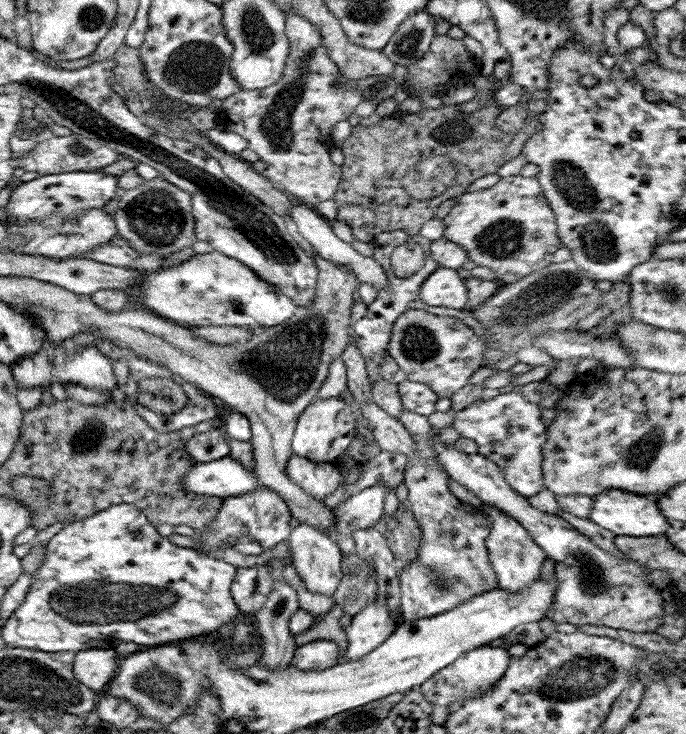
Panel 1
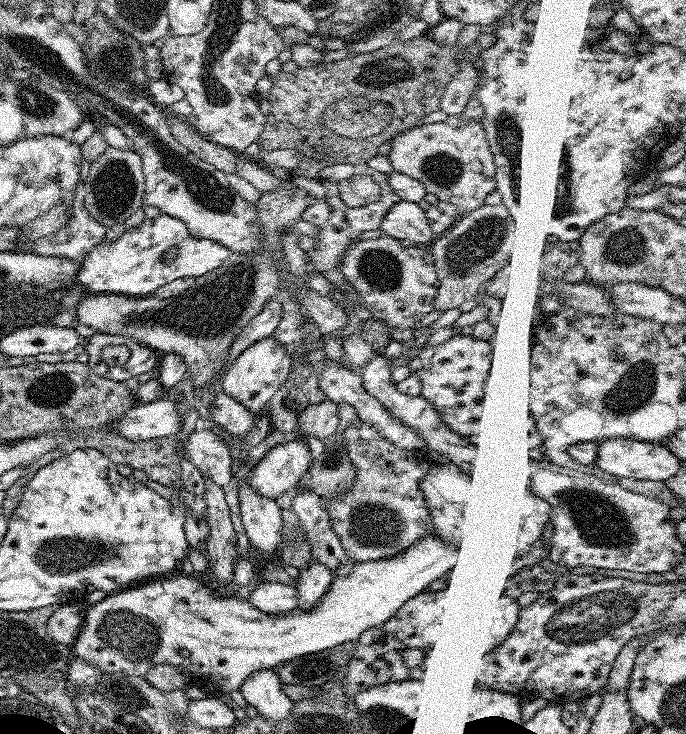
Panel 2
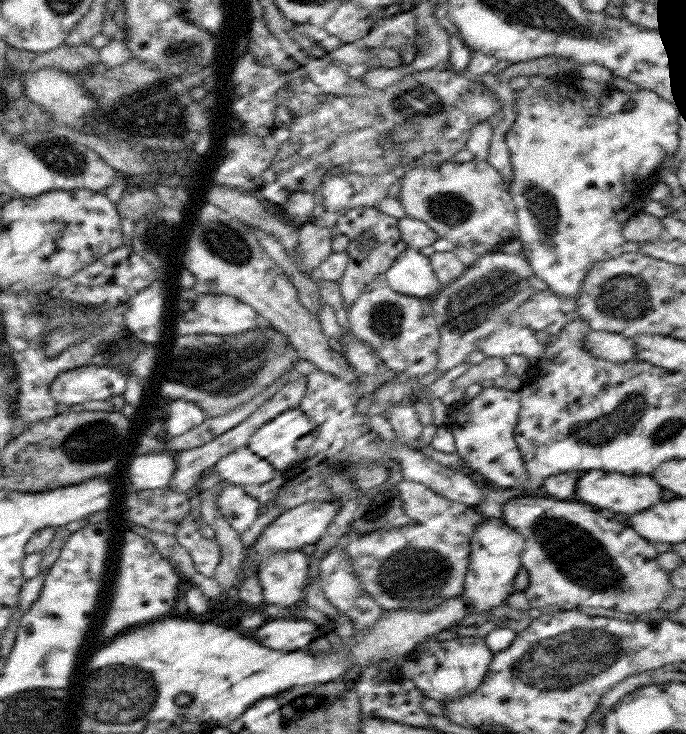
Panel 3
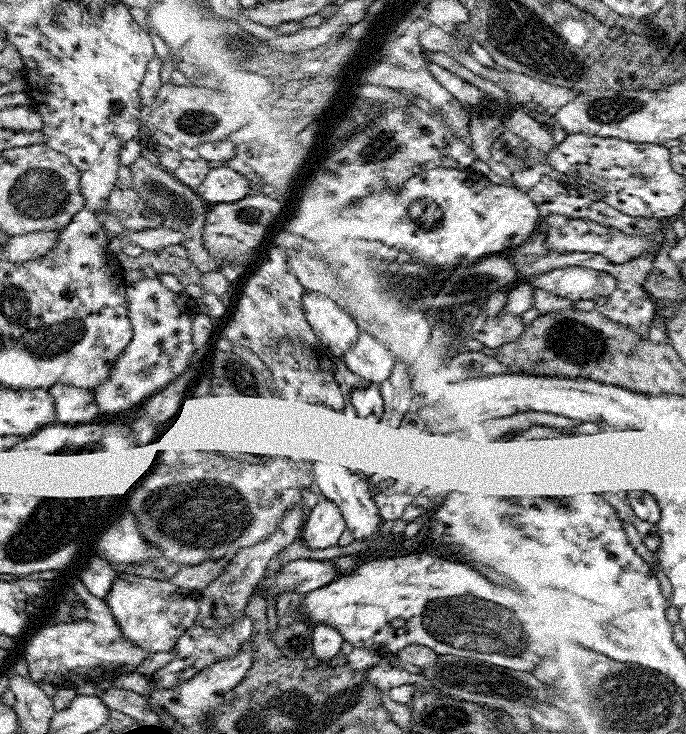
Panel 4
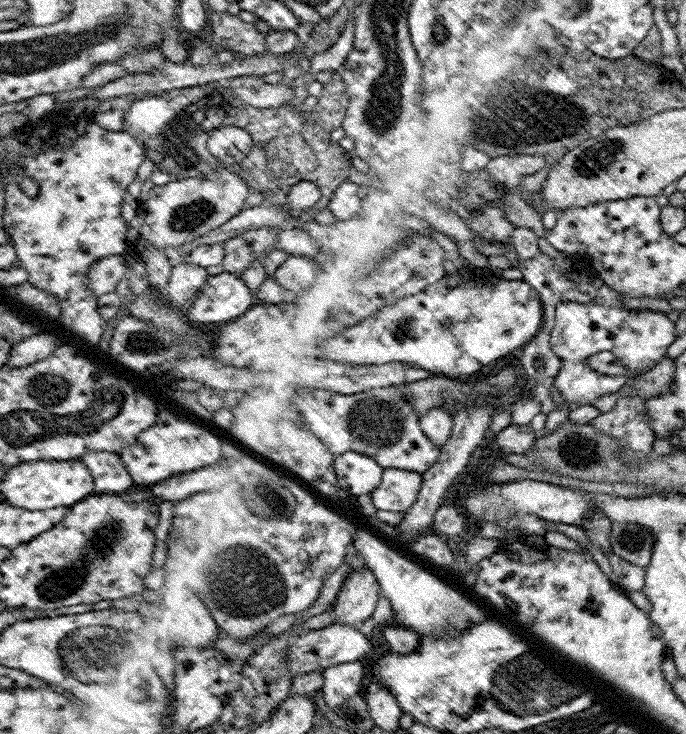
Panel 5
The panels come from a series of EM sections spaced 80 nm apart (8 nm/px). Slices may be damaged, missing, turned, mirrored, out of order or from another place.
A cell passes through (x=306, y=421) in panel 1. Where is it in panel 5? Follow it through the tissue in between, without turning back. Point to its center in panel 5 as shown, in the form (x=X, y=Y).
(x=355, y=472)

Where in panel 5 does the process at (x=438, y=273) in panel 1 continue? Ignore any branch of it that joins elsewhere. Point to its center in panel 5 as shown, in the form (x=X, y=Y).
(x=223, y=297)

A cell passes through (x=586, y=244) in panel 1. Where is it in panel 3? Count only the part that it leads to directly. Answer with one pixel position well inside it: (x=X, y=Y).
(x=584, y=153)

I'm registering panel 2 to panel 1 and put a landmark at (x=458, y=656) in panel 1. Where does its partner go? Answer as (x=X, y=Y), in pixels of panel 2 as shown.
(x=411, y=595)

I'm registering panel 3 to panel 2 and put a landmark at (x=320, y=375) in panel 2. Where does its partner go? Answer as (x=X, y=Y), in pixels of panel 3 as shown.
(x=355, y=438)

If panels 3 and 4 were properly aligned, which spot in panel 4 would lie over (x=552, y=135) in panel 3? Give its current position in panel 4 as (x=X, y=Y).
(x=110, y=38)

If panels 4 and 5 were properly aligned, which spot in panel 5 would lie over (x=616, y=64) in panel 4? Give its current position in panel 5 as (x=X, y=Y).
(x=600, y=105)

